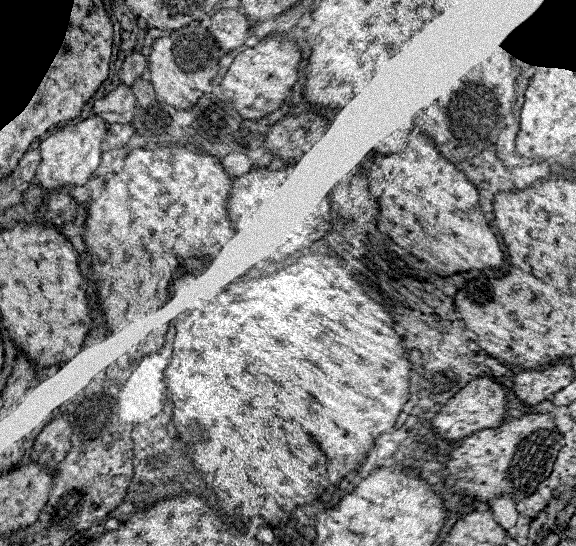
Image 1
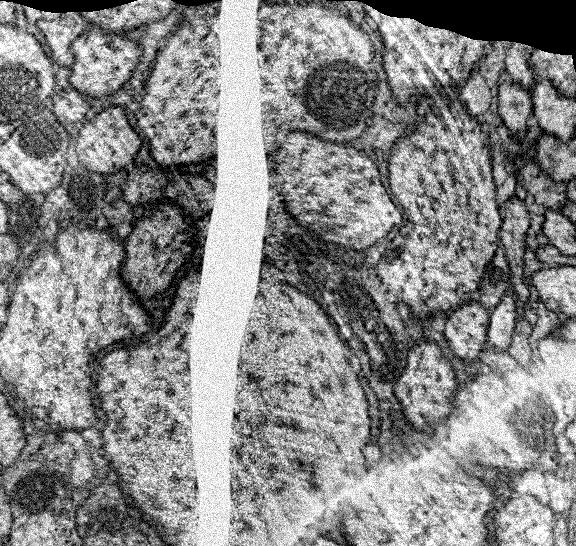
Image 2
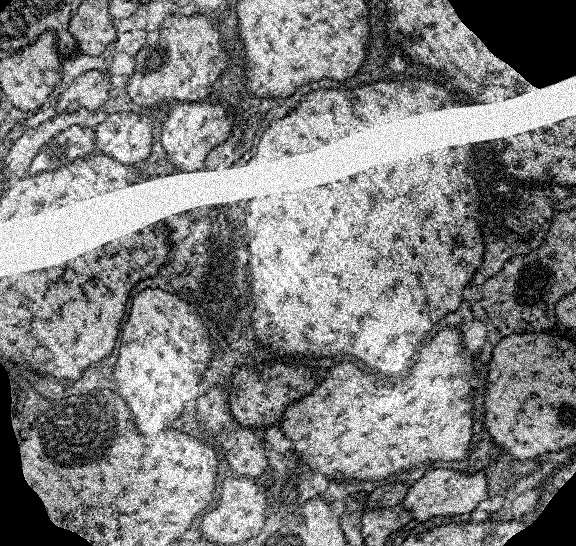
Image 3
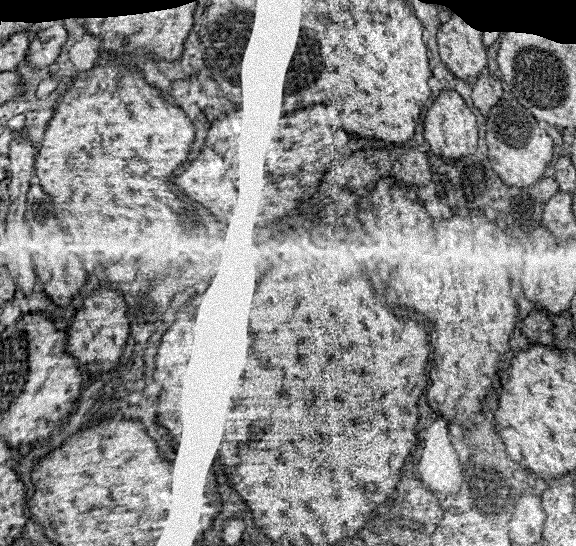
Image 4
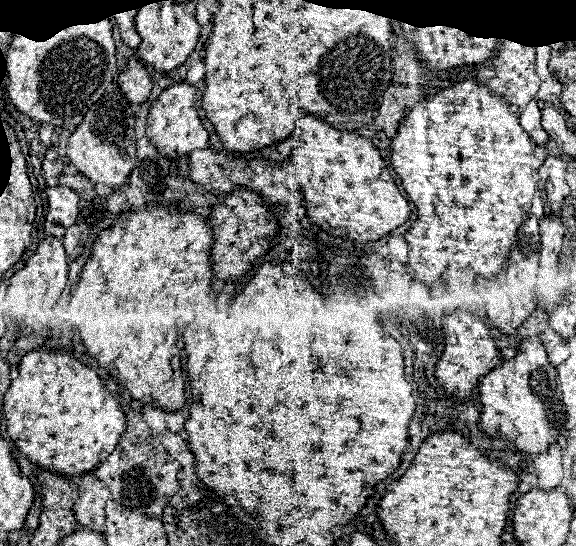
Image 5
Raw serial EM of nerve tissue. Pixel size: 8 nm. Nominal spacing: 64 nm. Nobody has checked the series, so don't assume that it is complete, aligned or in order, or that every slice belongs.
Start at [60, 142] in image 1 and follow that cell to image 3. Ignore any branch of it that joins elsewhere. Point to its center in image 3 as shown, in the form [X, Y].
[445, 491]

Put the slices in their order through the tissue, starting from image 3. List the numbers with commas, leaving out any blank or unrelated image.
3, 5, 2, 4, 1

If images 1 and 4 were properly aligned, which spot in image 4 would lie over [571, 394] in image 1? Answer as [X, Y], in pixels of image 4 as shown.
[22, 279]

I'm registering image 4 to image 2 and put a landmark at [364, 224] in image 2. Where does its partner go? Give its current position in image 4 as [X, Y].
[225, 195]

